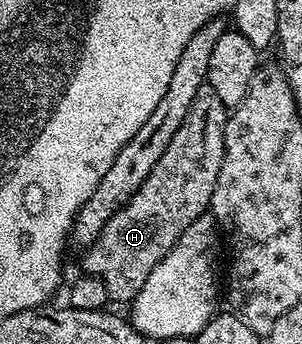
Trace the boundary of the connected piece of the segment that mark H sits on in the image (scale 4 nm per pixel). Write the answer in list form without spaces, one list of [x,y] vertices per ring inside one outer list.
[[[205,89],[202,96],[194,100],[190,112],[186,112],[186,118],[182,120],[174,140],[170,140],[170,144],[140,185],[138,192],[130,196],[125,206],[111,214],[108,223],[100,229],[98,237],[87,247],[88,255],[84,258],[83,273],[100,280],[106,286],[108,297],[113,303],[131,303],[142,284],[146,282],[146,276],[150,276],[154,264],[158,264],[158,260],[162,260],[162,256],[170,252],[178,236],[182,236],[182,232],[190,228],[190,224],[194,224],[194,220],[201,218],[211,207],[214,184],[218,180],[221,155],[224,153],[224,129],[228,116],[229,111],[222,104],[222,100],[218,100],[212,90]]]

